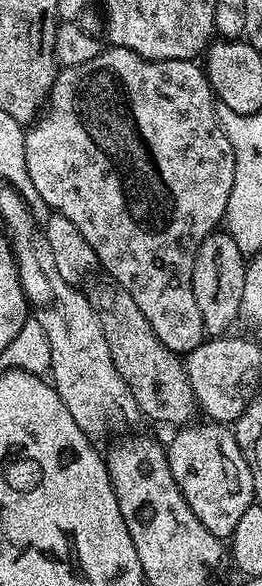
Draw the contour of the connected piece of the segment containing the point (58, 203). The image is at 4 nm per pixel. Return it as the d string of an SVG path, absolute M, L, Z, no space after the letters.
M109 46L91 58L91 62L83 62L83 66L58 71L43 115L25 132L27 171L40 197L49 209L63 214L63 218L71 218L71 222L79 226L83 238L87 238L87 242L91 242L91 250L95 250L98 265L110 272L108 275L112 283L121 285L131 298L135 298L135 306L139 306L139 310L143 310L143 318L151 322L155 338L159 338L167 350L178 354L195 350L195 346L207 339L203 314L199 314L199 302L195 302L193 293L193 263L197 247L224 221L227 198L231 198L231 186L235 182L235 150L231 150L231 142L227 142L227 134L217 117L217 105L200 63L191 60L144 60L131 50Z

